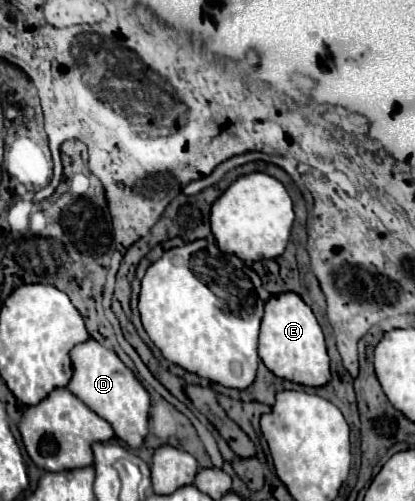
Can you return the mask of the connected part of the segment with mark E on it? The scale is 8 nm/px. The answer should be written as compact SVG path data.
M294 292L276 294L266 300L258 354L266 368L278 378L286 378L302 386L324 386L330 380L330 358L322 328L312 310Z

